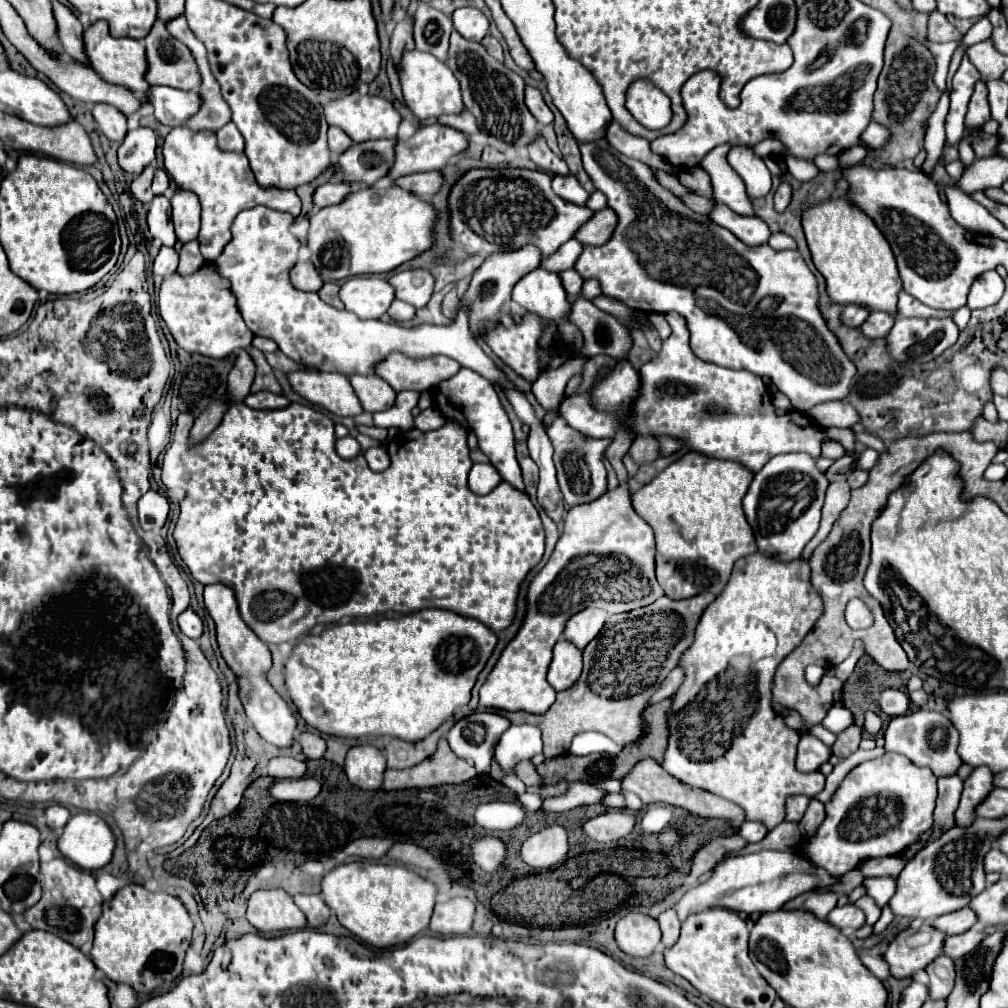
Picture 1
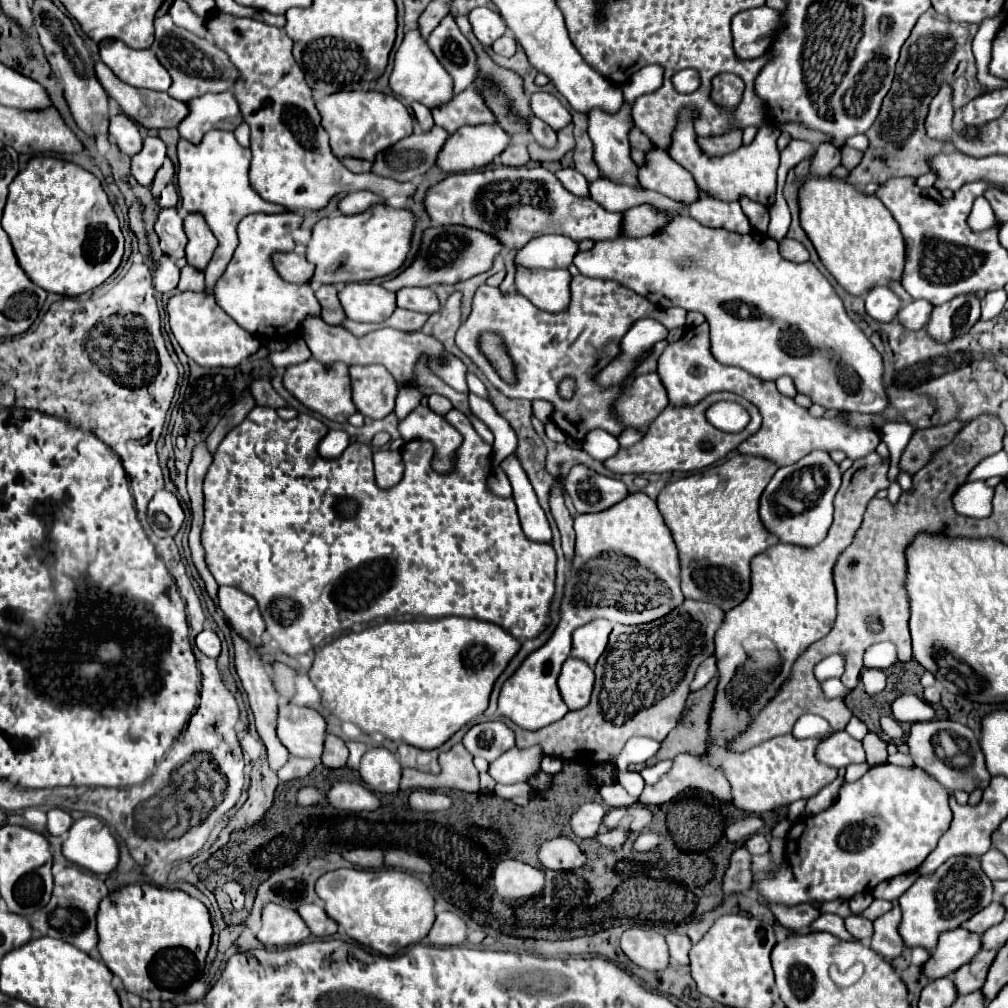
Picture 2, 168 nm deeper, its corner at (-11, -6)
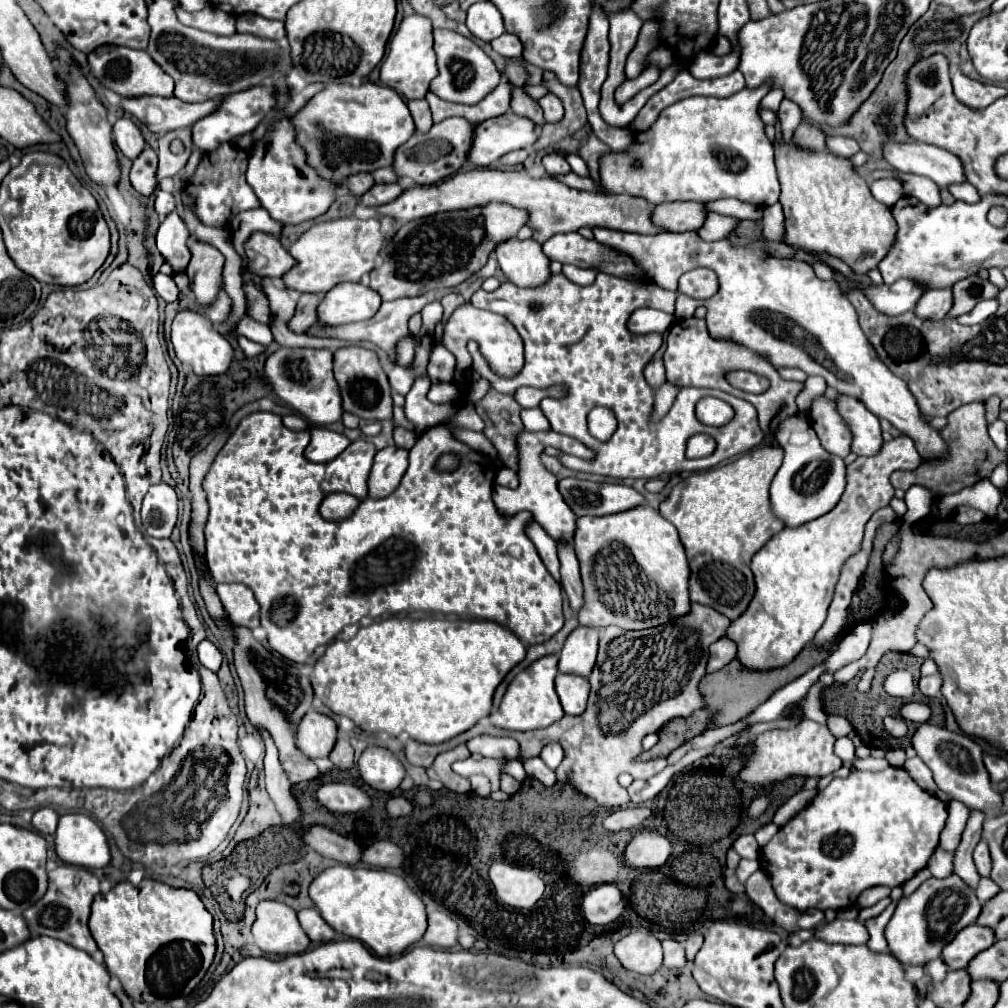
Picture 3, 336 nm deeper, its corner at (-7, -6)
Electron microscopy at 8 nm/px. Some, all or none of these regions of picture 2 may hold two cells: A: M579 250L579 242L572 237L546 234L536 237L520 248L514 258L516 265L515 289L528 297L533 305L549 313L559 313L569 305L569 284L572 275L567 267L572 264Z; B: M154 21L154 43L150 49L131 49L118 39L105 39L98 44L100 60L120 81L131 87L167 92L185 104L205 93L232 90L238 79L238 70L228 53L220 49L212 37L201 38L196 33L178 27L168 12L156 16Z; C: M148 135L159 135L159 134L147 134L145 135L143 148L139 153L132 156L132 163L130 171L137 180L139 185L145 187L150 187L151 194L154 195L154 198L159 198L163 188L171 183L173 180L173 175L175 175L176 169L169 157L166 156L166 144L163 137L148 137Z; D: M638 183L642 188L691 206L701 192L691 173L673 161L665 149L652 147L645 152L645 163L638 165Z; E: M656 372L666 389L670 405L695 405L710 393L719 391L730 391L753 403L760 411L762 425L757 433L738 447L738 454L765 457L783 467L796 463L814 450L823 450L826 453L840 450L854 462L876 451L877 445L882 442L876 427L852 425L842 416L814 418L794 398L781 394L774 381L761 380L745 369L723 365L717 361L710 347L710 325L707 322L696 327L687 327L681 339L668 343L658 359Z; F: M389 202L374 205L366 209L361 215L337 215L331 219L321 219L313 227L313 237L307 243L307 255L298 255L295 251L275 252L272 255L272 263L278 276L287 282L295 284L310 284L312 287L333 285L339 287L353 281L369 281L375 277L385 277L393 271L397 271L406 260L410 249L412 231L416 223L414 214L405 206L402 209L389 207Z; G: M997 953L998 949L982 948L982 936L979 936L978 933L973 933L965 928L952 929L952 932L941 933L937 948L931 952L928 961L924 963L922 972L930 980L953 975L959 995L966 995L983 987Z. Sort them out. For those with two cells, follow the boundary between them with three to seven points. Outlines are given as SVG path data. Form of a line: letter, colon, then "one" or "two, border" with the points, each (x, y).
A: two, border (516, 266), (541, 268), (566, 269)
B: two, border (150, 49), (171, 79), (171, 83), (165, 91)
C: two, border (165, 155), (156, 171), (150, 186)
D: one
E: one
F: two, border (306, 257), (313, 266), (308, 280), (309, 283)
G: two, border (981, 947), (970, 960), (952, 974)

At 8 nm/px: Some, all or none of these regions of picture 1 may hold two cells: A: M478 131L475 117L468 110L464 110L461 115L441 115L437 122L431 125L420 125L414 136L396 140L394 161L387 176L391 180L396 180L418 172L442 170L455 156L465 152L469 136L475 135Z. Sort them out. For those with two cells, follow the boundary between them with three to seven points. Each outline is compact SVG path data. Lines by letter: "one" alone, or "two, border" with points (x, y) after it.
A: two, border (437, 122), (452, 126), (468, 136)

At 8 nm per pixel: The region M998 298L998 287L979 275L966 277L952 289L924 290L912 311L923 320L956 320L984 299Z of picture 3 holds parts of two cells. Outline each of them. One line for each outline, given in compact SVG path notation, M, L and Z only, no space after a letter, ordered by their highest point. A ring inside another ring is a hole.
M979 275L966 277L953 285L952 308L949 308L946 318L956 320L970 313L979 301L992 298L998 298L998 287L989 279L982 279Z
M952 289L924 290L912 311L923 320L940 321L952 308Z

